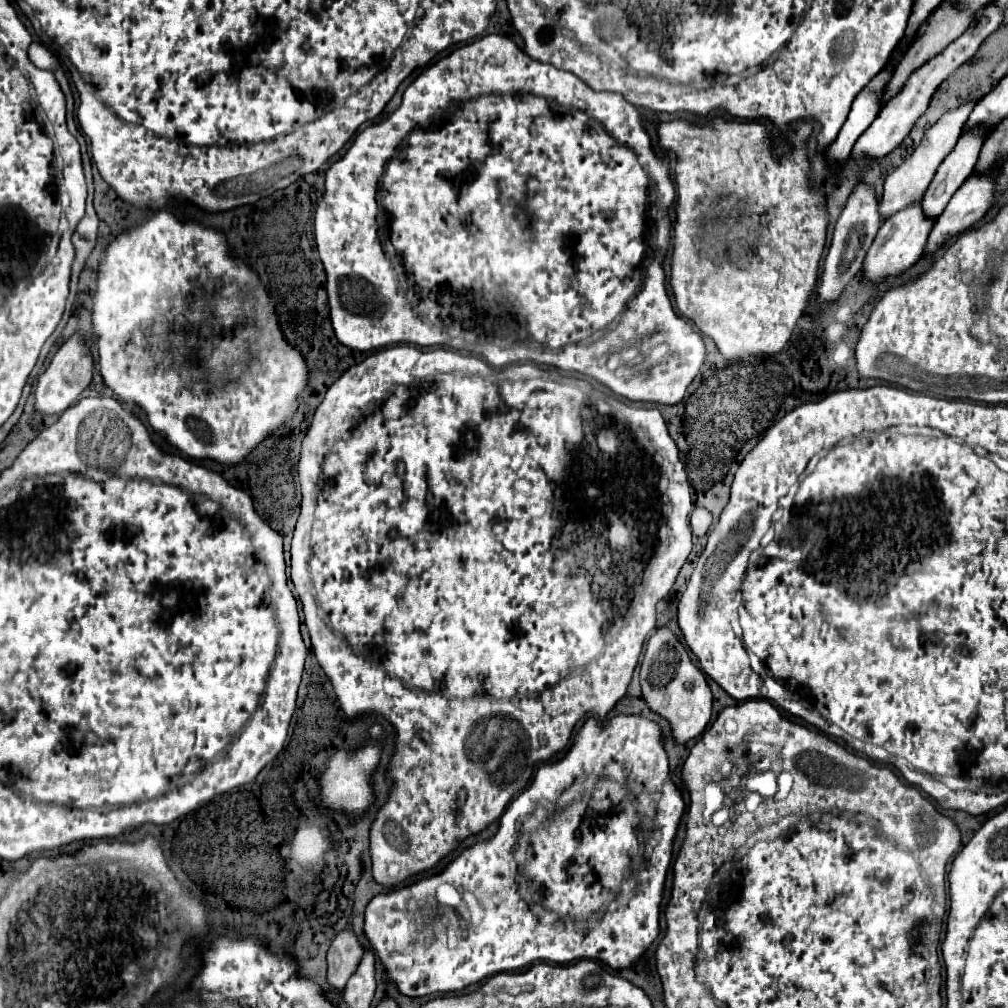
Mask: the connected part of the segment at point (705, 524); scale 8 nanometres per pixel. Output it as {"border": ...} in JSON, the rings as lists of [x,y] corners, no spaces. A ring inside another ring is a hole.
{"border":[[[695,507],[691,513],[691,529],[695,535],[705,535],[713,523],[713,515],[705,507]]]}

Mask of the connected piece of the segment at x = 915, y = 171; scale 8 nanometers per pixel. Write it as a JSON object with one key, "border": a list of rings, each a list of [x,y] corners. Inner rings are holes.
{"border":[[[973,99],[973,101],[967,101],[955,109],[949,109],[937,123],[933,123],[921,143],[915,147],[915,151],[909,155],[909,159],[905,159],[887,179],[885,179],[885,185],[883,185],[883,199],[879,203],[879,213],[883,219],[887,219],[889,215],[901,211],[903,207],[907,207],[911,201],[917,201],[919,197],[923,197],[925,189],[929,187],[937,167],[941,165],[941,161],[947,157],[947,153],[951,153],[951,149],[957,145],[961,133],[963,133],[963,121],[967,121],[967,117],[971,115],[971,109],[973,105],[977,103],[979,99]]]}

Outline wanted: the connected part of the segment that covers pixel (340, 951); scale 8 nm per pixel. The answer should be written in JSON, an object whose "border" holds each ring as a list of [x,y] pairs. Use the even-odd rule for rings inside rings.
{"border":[[[347,925],[331,943],[327,953],[327,981],[331,987],[343,991],[347,979],[353,975],[355,967],[363,957],[363,945],[357,939],[351,925]]]}

